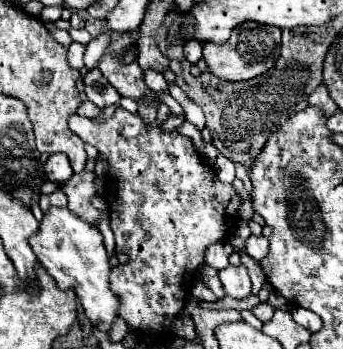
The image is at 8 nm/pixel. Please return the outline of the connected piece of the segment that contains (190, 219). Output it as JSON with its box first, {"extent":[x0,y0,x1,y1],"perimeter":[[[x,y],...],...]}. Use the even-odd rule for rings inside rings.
{"extent":[68,102,242,332],"perimeter":[[[164,102],[158,106],[158,118],[154,124],[146,124],[140,114],[132,114],[122,106],[118,106],[114,116],[104,124],[96,124],[78,114],[68,118],[70,130],[86,144],[92,144],[108,160],[104,200],[110,206],[110,228],[116,236],[116,252],[130,256],[128,264],[112,270],[110,284],[114,284],[114,292],[120,292],[118,296],[122,296],[120,318],[124,318],[126,324],[138,332],[170,330],[172,320],[186,306],[186,298],[190,296],[190,288],[198,276],[198,268],[204,264],[206,248],[226,240],[242,206],[242,198],[238,196],[236,188],[218,180],[214,168],[194,152],[188,136],[180,134],[178,130],[166,132],[162,128],[168,118],[170,108]]]}

